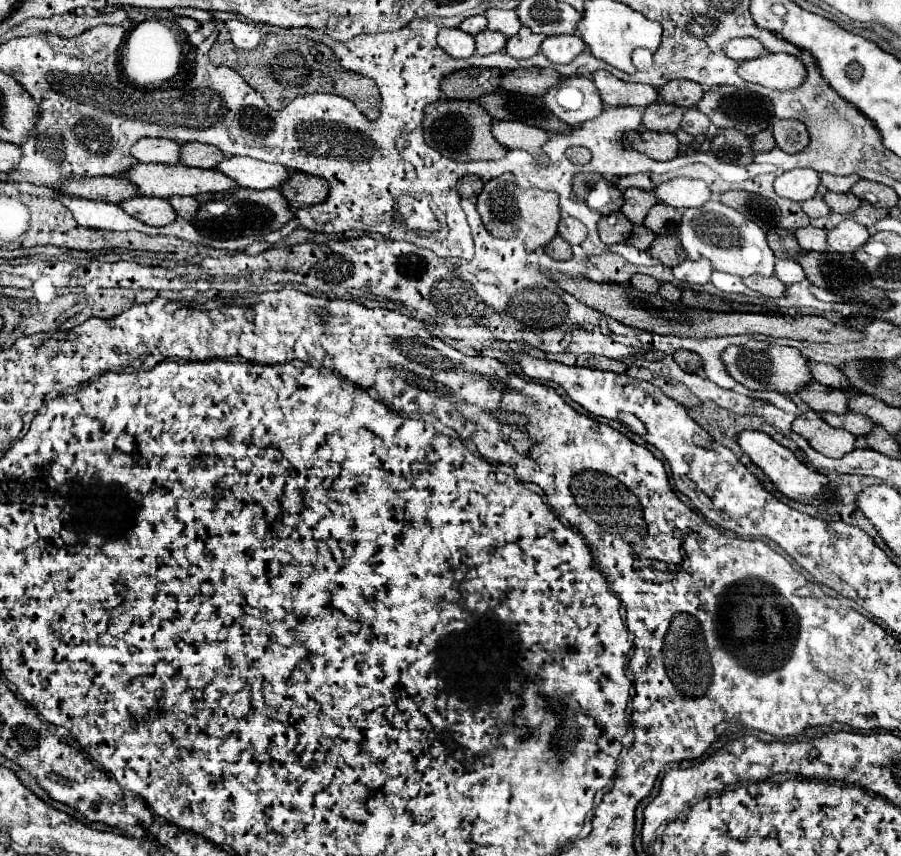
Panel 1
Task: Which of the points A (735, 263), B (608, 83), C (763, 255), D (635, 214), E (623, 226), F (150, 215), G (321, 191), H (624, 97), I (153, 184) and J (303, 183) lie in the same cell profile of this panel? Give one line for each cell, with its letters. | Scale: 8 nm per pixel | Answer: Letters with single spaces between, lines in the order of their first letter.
A C
B H
D
E
F
G J
I

